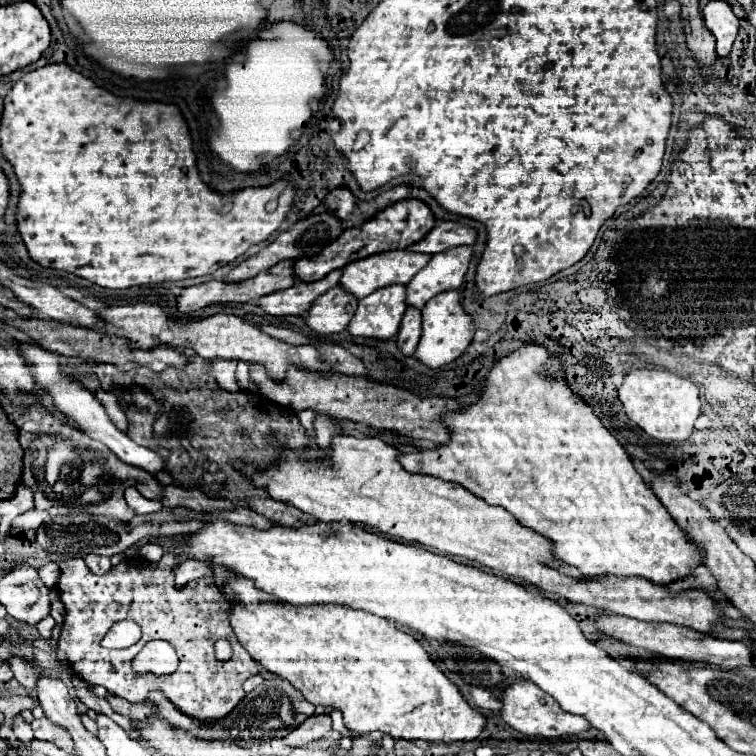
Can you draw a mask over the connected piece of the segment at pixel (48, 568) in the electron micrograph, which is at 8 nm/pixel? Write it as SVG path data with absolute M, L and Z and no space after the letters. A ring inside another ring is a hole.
M48 562L46 566L42 566L38 570L38 574L40 574L40 580L44 582L46 588L56 588L56 584L58 584L58 566L54 562Z

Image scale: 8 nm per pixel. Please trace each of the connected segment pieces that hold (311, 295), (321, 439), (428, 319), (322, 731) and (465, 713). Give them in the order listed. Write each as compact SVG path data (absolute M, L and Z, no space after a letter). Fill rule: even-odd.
M334 270L318 282L296 280L290 288L262 296L262 298L254 300L254 304L258 304L270 316L300 316L300 314L308 312L308 308L312 306L312 302L318 296L322 296L330 288L338 286L340 276L342 276L342 270Z
M318 414L316 416L316 422L314 422L314 428L316 428L316 438L318 438L318 444L322 448L326 448L332 440L334 434L340 434L340 428L334 426L332 418L330 416L324 416L324 414Z
M448 290L434 296L424 308L422 308L422 336L416 346L416 360L420 360L426 368L440 368L444 364L450 364L452 360L460 358L462 352L468 348L474 336L474 324L472 318L464 312L460 304L460 292Z
M310 716L306 722L302 722L302 726L288 732L282 738L282 742L286 746L292 746L292 748L302 748L302 746L306 746L306 744L310 744L314 740L320 740L328 732L330 732L328 716Z
M230 574L224 594L230 600L230 622L238 642L268 672L288 680L314 706L332 706L344 716L344 726L352 736L380 730L394 740L422 742L472 742L478 740L486 718L474 710L438 666L428 658L426 650L406 632L394 628L386 618L334 604L314 604L314 608L294 608L284 602L270 602L268 596L250 584L250 580ZM234 598L240 598L236 604Z

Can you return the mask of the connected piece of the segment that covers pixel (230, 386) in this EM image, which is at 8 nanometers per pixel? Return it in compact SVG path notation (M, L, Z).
M212 360L212 376L218 380L220 388L226 392L238 392L238 384L234 382L234 370L236 370L236 362L230 360Z

